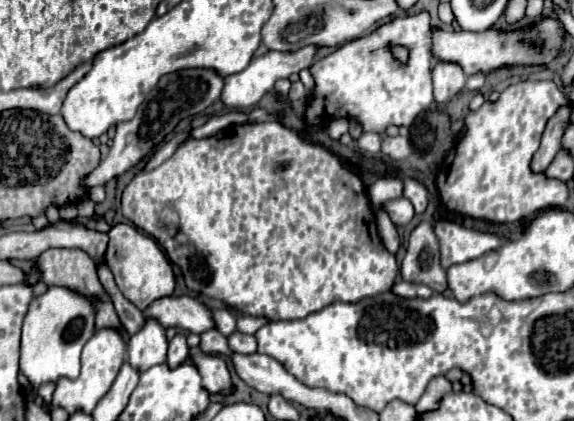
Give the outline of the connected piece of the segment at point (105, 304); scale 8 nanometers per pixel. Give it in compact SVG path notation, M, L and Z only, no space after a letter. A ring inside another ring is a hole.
M46 250L44 254L40 254L38 262L34 264L34 270L40 270L40 278L48 286L64 286L64 288L70 288L70 290L90 298L94 304L94 312L96 312L96 320L94 320L96 330L114 328L122 336L126 336L126 330L124 330L124 326L122 326L122 322L114 310L114 304L98 280L96 262L84 250Z

